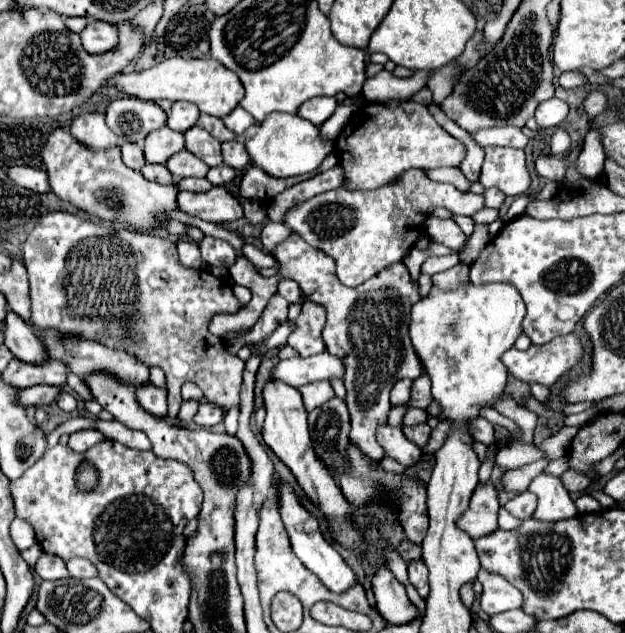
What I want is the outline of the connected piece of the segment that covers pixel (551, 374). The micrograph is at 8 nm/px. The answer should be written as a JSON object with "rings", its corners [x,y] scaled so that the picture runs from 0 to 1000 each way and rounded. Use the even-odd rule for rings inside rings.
{"rings":[[[906,528],[867,547],[851,543],[845,553],[816,550],[806,556],[806,575],[822,597],[838,603],[864,603],[880,613],[928,569],[928,559],[931,543],[922,528]]]}

